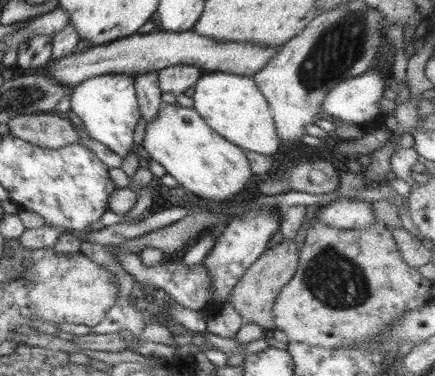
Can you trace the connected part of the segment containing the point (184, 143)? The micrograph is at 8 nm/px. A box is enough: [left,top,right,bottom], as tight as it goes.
[141,103,253,200]

